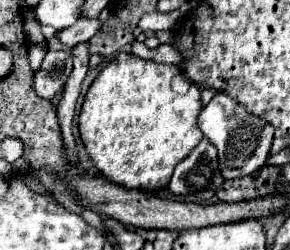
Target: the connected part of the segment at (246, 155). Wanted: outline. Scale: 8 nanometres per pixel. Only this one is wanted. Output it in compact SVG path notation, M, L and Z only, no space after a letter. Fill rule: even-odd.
M216 93L212 101L200 111L198 127L204 133L204 137L208 137L212 145L218 149L218 167L224 179L236 179L236 177L250 175L252 171L260 169L270 155L270 147L274 139L272 125L248 113L244 105L238 105L226 93Z

